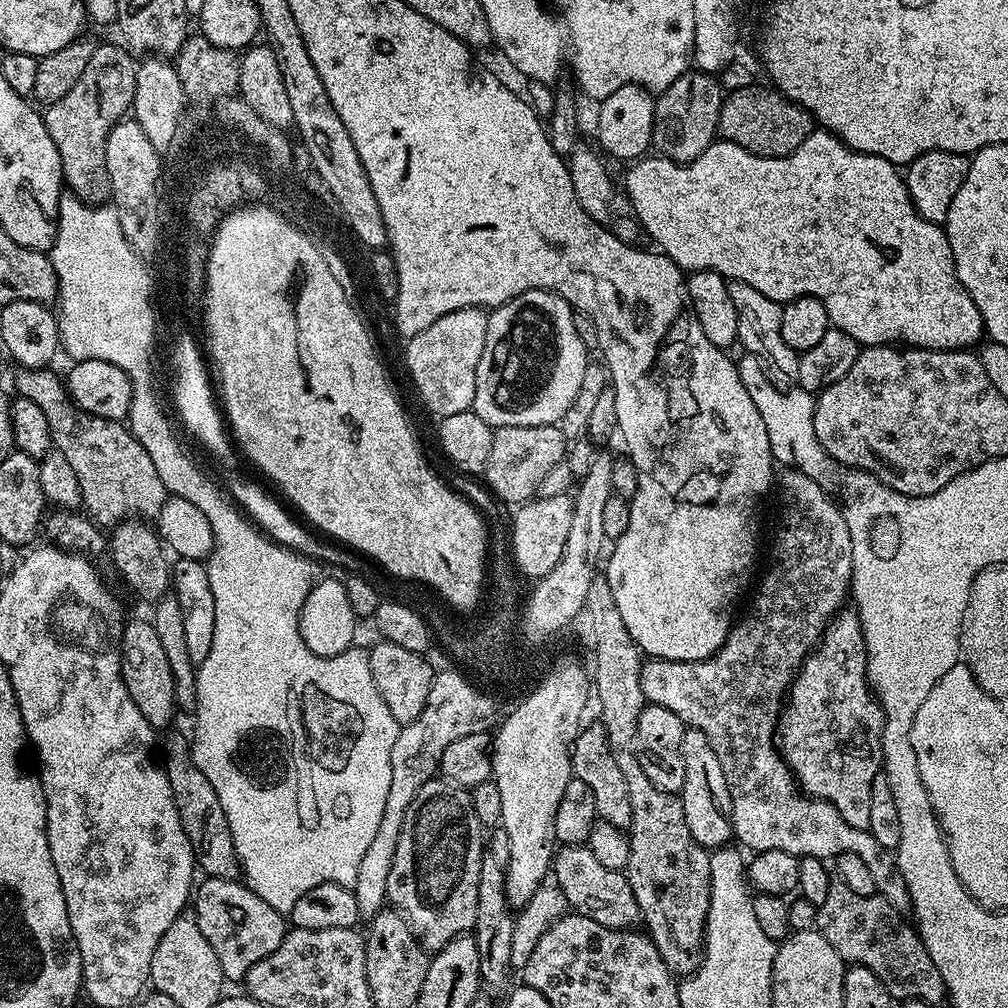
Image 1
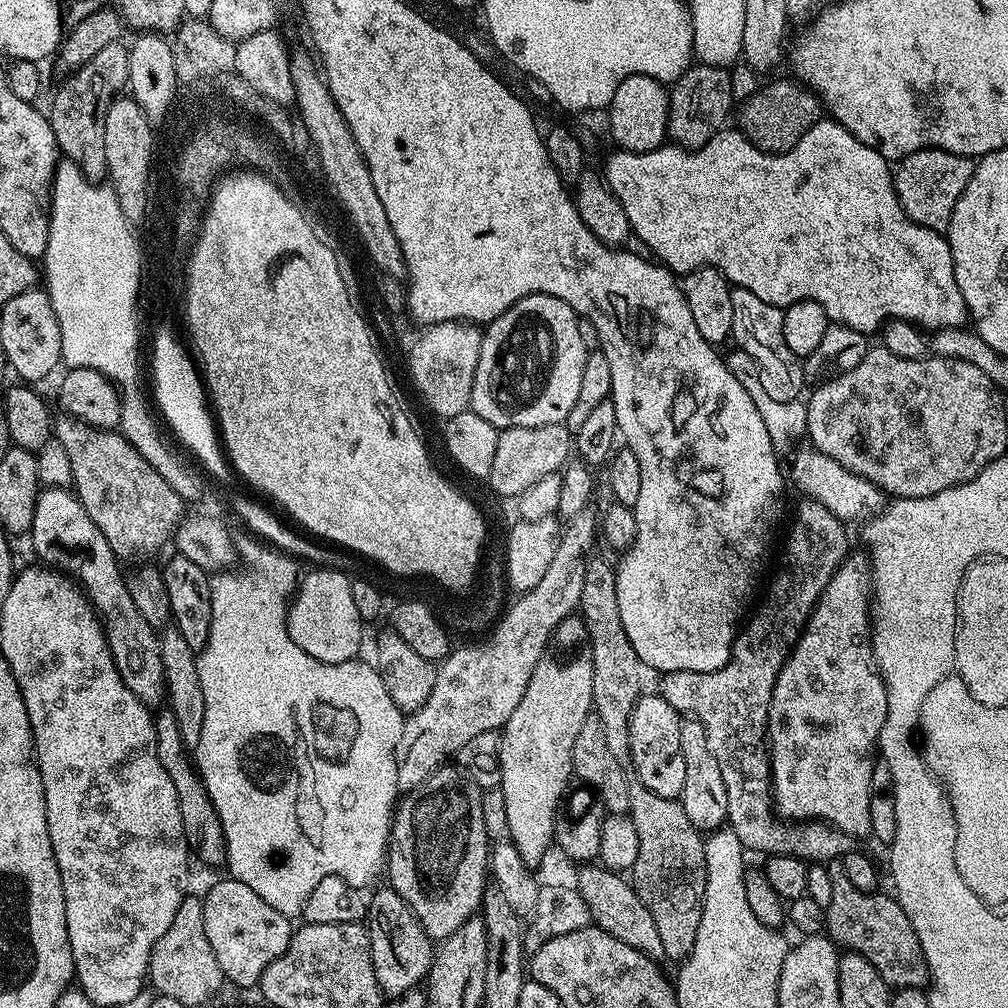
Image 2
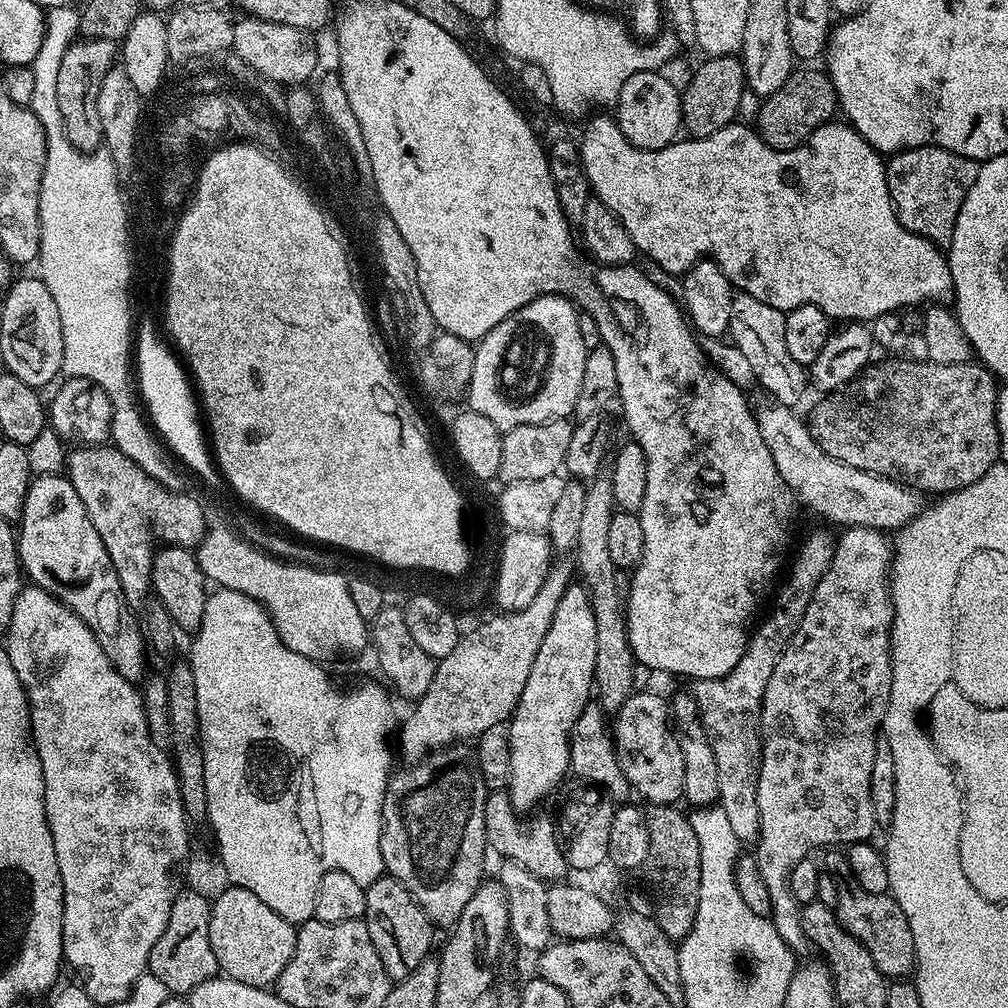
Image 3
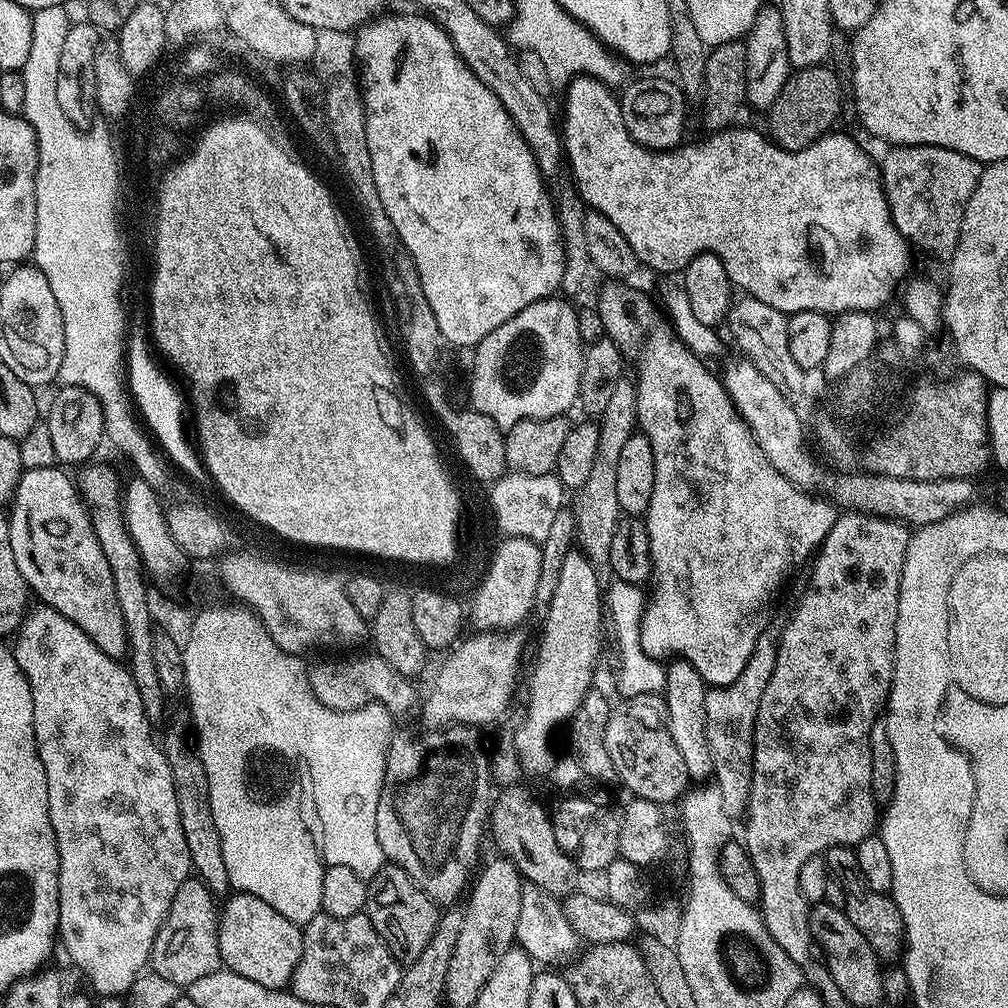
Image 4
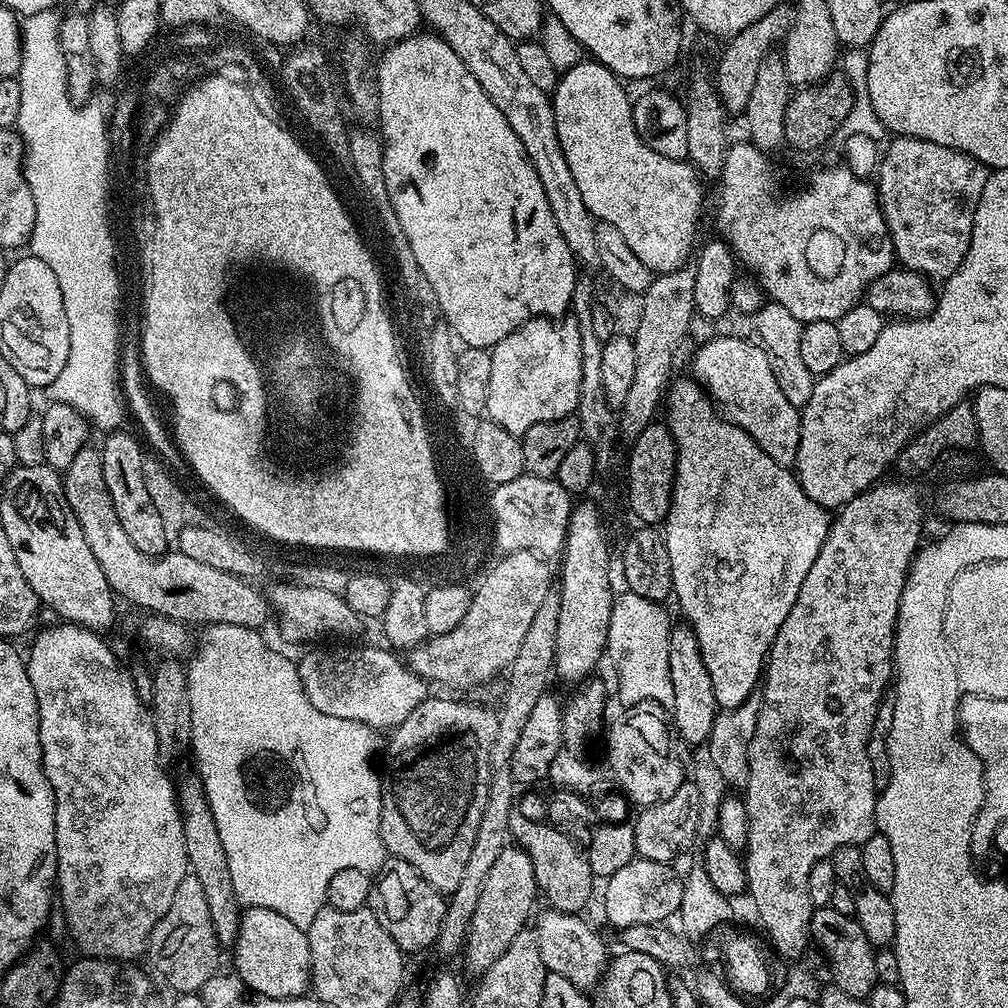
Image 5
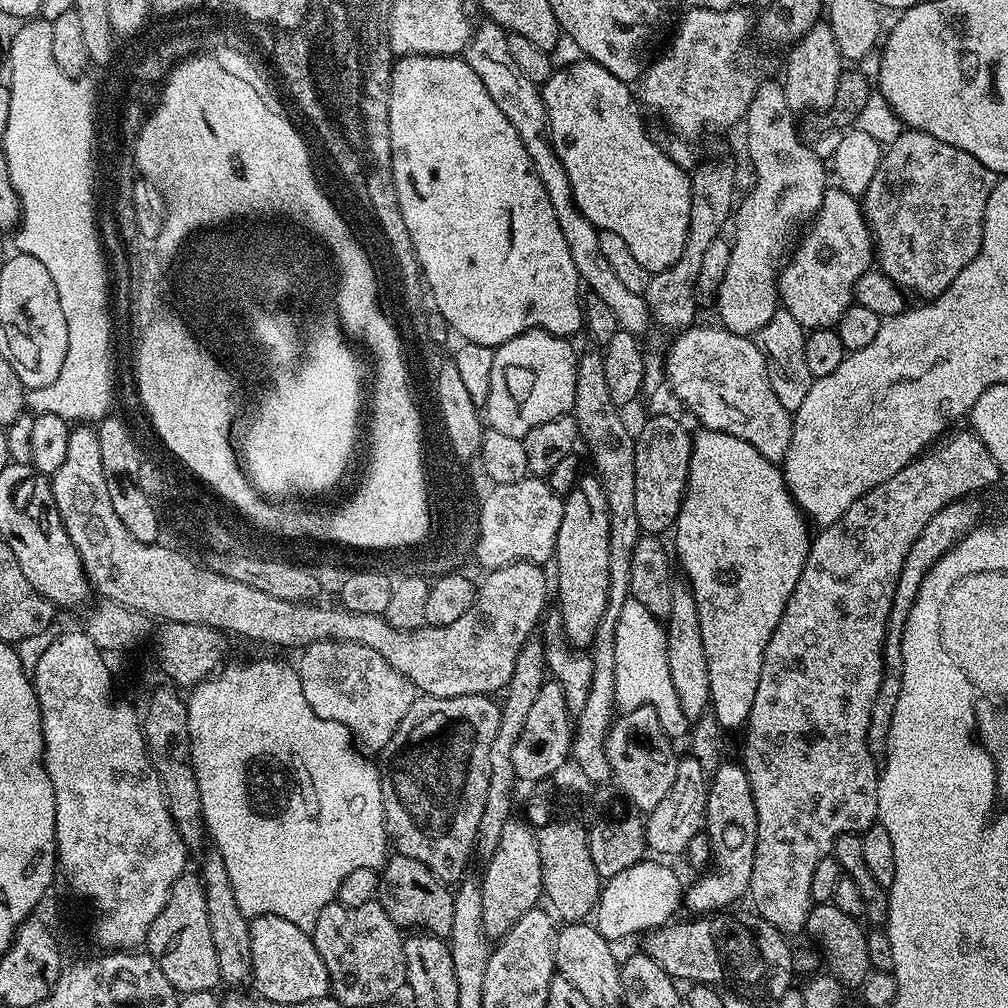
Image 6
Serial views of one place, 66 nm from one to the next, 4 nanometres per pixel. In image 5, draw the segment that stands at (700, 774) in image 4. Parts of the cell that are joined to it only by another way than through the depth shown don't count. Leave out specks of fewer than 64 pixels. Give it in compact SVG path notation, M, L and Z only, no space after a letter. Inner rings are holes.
M687 623L673 627L668 634L668 657L670 658L670 686L674 686L674 702L670 709L670 720L674 732L691 746L700 746L707 741L712 723L718 711L714 698L714 682L710 682L710 674L706 671L706 662L702 662L702 654L698 646L698 638Z

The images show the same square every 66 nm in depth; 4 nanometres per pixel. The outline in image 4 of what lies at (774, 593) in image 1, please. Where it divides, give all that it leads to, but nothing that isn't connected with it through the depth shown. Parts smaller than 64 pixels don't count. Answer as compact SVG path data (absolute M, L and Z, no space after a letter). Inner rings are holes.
M775 631L763 632L758 638L754 654L750 656L750 662L746 662L746 670L738 674L735 682L725 688L709 687L706 694L706 738L710 746L712 776L718 790L722 790L726 814L733 818L743 817L748 810L752 781L752 727L756 725L758 706L762 702L766 682L770 682L770 674L774 674L777 643Z

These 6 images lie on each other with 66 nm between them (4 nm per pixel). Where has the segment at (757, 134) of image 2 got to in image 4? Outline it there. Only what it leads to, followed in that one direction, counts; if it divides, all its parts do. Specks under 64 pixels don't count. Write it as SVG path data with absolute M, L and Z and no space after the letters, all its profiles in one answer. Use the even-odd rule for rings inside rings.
M816 64L813 68L793 71L789 76L786 86L782 86L782 94L778 94L766 112L766 132L773 144L787 152L797 152L837 127L836 119L840 116L840 80L835 70L828 67Z

